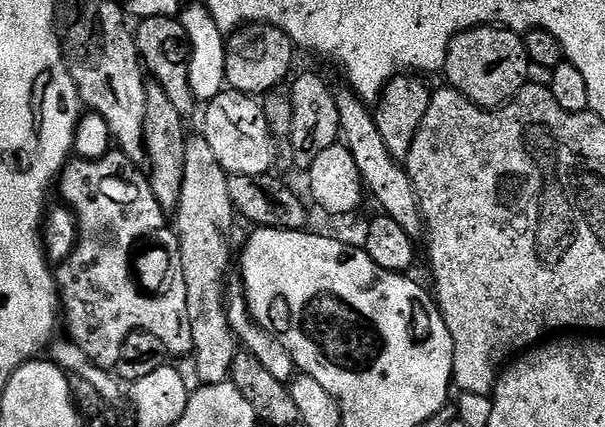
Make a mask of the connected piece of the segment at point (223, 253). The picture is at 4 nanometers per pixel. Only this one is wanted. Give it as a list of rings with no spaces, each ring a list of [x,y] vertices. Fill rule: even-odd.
[[[190,134],[186,138],[183,189],[175,212],[175,230],[181,250],[183,281],[187,281],[187,318],[191,321],[193,338],[191,356],[198,363],[202,384],[226,382],[233,369],[233,358],[239,354],[237,336],[231,329],[225,308],[229,230],[235,220],[231,193],[227,193],[229,176],[223,165],[219,165],[211,145],[207,145],[204,134]]]

